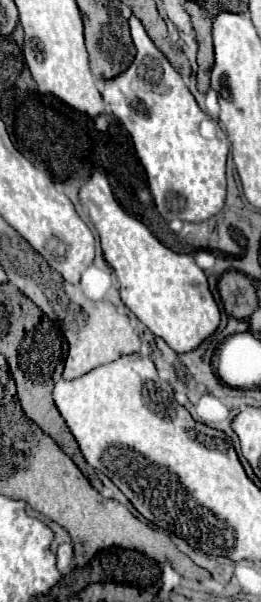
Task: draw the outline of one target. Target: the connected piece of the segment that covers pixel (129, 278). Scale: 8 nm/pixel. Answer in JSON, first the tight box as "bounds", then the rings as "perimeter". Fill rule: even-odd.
{"bounds":[79,172,221,354],"perimeter":[[[93,172],[79,192],[81,204],[89,210],[89,218],[101,238],[107,264],[115,270],[121,286],[121,300],[129,310],[159,338],[163,338],[177,354],[193,352],[221,324],[219,306],[209,290],[205,272],[191,254],[177,254],[163,246],[151,230],[137,218],[123,212],[117,204],[104,174]]]}

